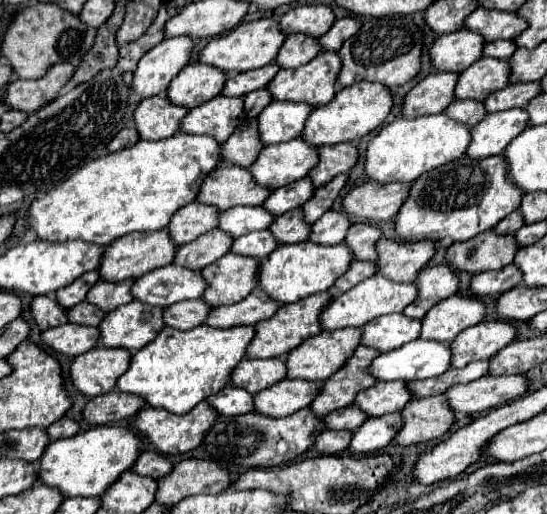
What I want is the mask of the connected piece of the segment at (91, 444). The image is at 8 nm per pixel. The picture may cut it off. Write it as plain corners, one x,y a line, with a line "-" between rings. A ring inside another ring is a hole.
95,426
71,438
55,440
39,460
39,482
55,486
63,496
101,496
139,458
141,438
123,426

